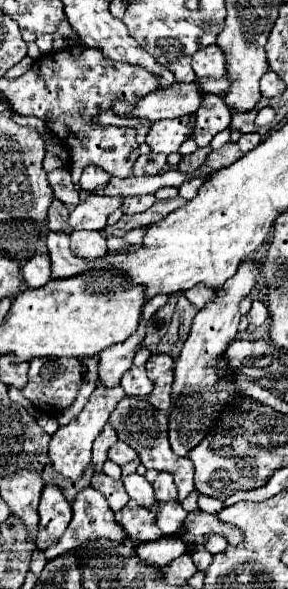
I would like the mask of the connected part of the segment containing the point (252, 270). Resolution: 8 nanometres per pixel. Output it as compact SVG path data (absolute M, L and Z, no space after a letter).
M250 260L240 264L236 276L232 276L232 280L228 280L228 284L224 284L224 292L220 292L216 296L216 300L212 300L212 304L208 304L208 308L202 308L194 316L190 336L184 342L180 356L176 358L174 382L172 382L172 394L170 394L172 404L176 404L176 400L184 394L186 388L216 388L216 382L218 382L216 362L224 356L228 344L234 340L236 330L238 330L238 322L240 322L238 302L242 296L248 296L256 288L256 280L258 280L258 266Z

